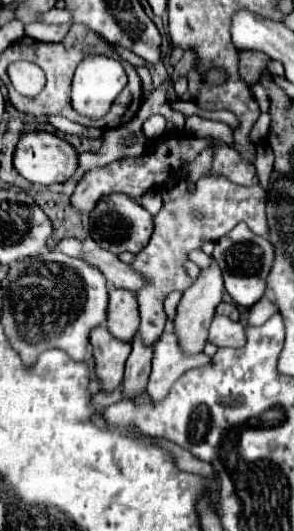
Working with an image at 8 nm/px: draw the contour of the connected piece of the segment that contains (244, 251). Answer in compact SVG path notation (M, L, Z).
M239 223L233 231L229 231L225 237L221 237L215 243L213 259L219 263L223 271L225 289L231 295L231 299L241 307L251 307L257 303L265 293L265 277L269 275L269 269L273 265L273 245L267 237L255 235L247 229L245 223Z

